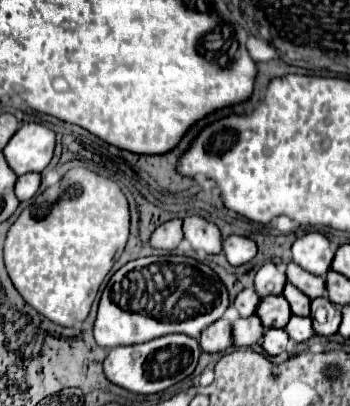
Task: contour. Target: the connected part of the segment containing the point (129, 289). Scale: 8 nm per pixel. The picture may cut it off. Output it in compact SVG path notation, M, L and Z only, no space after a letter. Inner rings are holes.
M178 254L138 258L110 278L100 298L94 338L102 348L140 344L172 332L198 338L206 326L222 318L228 304L228 290L208 264Z

